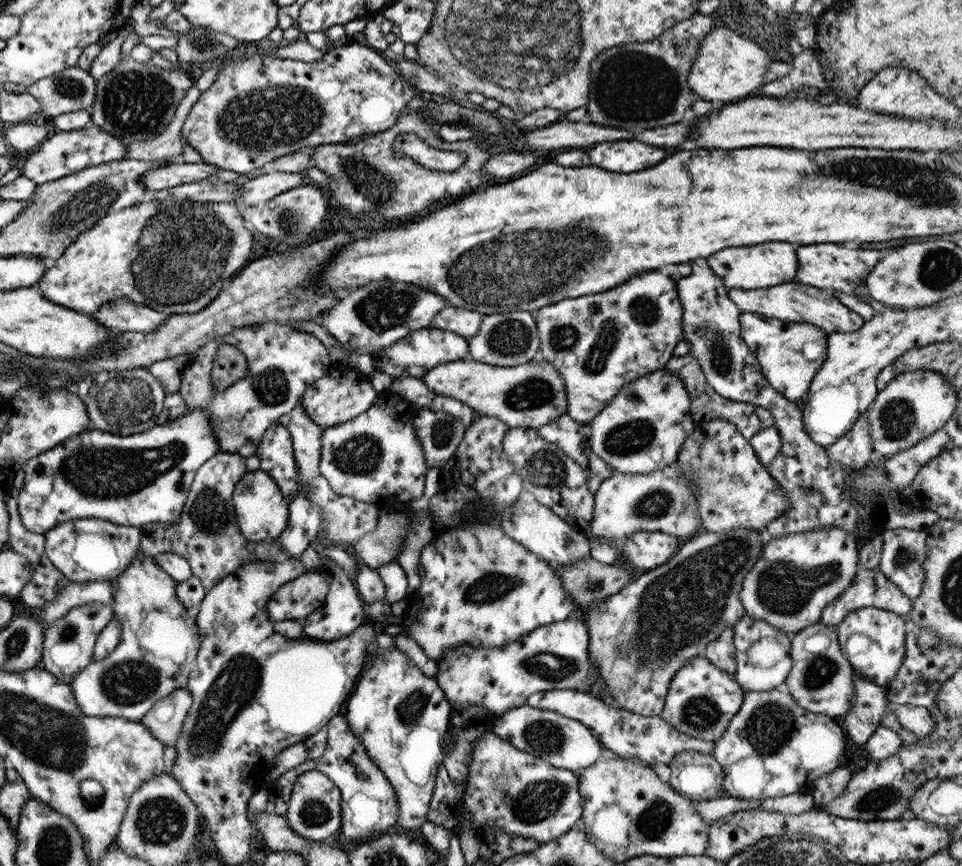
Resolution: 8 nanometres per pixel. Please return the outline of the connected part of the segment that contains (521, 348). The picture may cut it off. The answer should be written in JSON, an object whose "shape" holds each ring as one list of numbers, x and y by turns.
{"shape":[[525,311,482,315,479,330,467,338,466,359,491,366,517,366,538,357,540,345,532,313]]}

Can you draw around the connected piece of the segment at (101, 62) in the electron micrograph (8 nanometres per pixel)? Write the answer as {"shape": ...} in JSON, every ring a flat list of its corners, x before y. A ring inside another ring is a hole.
{"shape":[[132,20,124,24,124,26,114,32,113,39,106,45,101,46,99,53,93,58,88,72,91,78,99,80,104,74,107,74,115,65,119,64,119,47,123,40,129,36,133,29]]}

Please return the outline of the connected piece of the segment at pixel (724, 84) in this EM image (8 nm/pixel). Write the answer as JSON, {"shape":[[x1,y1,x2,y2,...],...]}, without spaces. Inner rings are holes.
{"shape":[[713,26,700,39,695,60,691,63,687,73,687,86,691,88,693,94,705,100,717,100,717,98,721,102,741,100,749,92,761,86,763,74,769,65,767,54,761,48,757,48,753,42,739,38,731,30]]}

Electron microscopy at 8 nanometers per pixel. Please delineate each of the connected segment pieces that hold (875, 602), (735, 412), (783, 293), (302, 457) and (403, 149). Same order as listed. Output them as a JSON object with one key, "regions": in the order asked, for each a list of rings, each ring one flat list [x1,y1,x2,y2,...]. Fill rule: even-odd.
{"regions":[[[871,536,869,540,863,542,863,546,858,549,857,569,855,569,854,582,850,584,837,598,833,599,820,612,818,622,825,626,836,626,841,619,852,610,863,607,873,607,879,610,887,610,895,614,907,616,911,610,912,599,905,596,894,584,888,582,879,571,881,538]],[[687,354,681,357,671,357,664,366,665,370,670,370,684,386,690,398,691,416,695,424,702,422,709,422,713,419,721,419,731,423,731,426,739,432,740,436,749,440,757,432,771,427,773,424,773,417,768,410,760,406,751,405,747,402,739,402,719,396,706,382,701,372,699,363,693,356]],[[795,280,753,290,730,288,727,289,727,296,741,313,755,313,785,322,809,323,823,329,827,334,856,331,865,322,855,312,839,303,831,292,797,283]],[[300,401,289,412,290,421,286,427,293,444,295,465,299,472,298,482,310,482,318,473,319,450,322,430,304,413]],[[397,133,392,146,404,157,411,158,429,170,451,172,467,160,467,154,464,152,431,148,422,138,413,133]]]}

